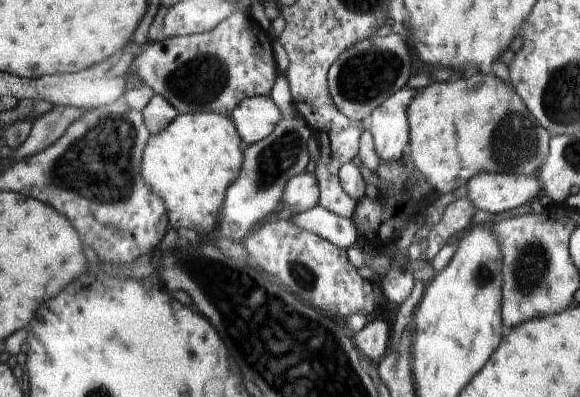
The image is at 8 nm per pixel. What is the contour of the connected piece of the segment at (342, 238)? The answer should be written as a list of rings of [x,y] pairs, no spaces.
[[[320,205],[305,213],[297,213],[290,220],[293,220],[293,224],[297,224],[299,228],[307,228],[310,232],[323,236],[324,240],[329,240],[338,248],[346,250],[361,243],[352,219],[328,212]]]

